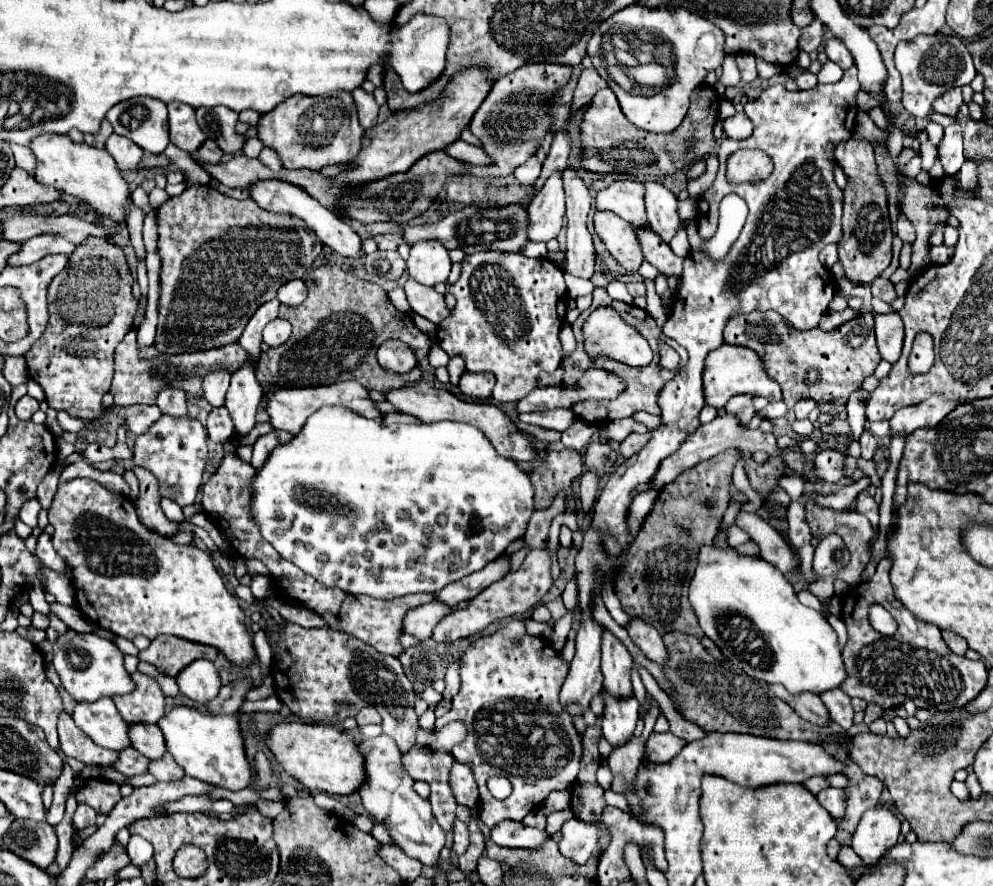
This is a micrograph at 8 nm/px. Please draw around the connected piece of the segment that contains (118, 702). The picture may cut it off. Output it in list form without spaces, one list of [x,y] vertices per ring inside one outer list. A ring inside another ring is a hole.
[[[133,673],[135,689],[127,695],[113,697],[115,707],[127,723],[157,723],[165,713],[165,695],[157,681],[145,673]]]

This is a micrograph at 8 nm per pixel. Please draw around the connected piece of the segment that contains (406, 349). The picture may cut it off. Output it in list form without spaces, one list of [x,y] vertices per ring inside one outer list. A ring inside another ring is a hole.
[[[385,341],[377,351],[377,359],[381,367],[395,373],[407,373],[417,365],[417,359],[411,347],[401,341]]]

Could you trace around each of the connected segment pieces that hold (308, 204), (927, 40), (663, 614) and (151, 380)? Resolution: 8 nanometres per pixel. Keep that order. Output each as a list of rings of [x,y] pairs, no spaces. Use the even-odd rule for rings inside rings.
[[[271,179],[271,181],[257,181],[257,185],[253,185],[249,191],[251,191],[253,201],[257,201],[257,205],[261,205],[263,209],[267,209],[271,213],[285,213],[285,215],[299,217],[321,239],[321,243],[329,245],[339,255],[343,255],[343,257],[359,257],[361,239],[347,225],[347,221],[341,219],[339,215],[335,215],[333,211],[329,211],[327,207],[323,207],[317,199],[309,197],[303,189],[297,189],[297,185],[289,185],[287,181]]]
[[[943,33],[901,41],[895,49],[895,65],[903,77],[903,107],[919,119],[925,119],[931,113],[931,105],[941,93],[951,87],[969,85],[977,75],[965,43],[957,35]]]
[[[735,447],[727,449],[707,461],[701,461],[693,469],[687,469],[659,491],[659,499],[647,515],[637,539],[625,551],[621,569],[617,571],[615,593],[619,595],[627,615],[649,617],[669,633],[687,633],[699,639],[703,637],[697,617],[687,601],[687,587],[693,577],[699,545],[711,543],[719,531],[719,519],[729,505],[731,471],[737,459],[739,451]],[[705,501],[715,505],[713,515],[701,507]],[[679,525],[689,529],[689,533],[679,529]]]
[[[131,329],[123,341],[115,349],[115,377],[111,385],[111,393],[115,397],[117,405],[153,405],[157,399],[157,393],[167,387],[183,389],[185,393],[201,393],[201,377],[207,369],[229,369],[235,371],[245,361],[245,351],[239,343],[231,343],[225,347],[209,349],[209,351],[197,351],[197,353],[181,353],[181,355],[157,355],[151,359],[143,359],[141,351],[137,347],[137,333]]]

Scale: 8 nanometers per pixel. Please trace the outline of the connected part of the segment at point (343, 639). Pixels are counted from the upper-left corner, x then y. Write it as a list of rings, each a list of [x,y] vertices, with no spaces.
[[[269,621],[267,631],[269,629],[273,631],[269,643],[277,643],[277,655],[273,657],[271,669],[275,695],[291,709],[291,713],[311,723],[339,725],[347,717],[355,717],[363,705],[373,705],[383,717],[383,733],[393,737],[403,755],[409,753],[419,729],[413,711],[417,695],[397,657],[379,653],[361,639],[329,627],[305,629],[287,623],[285,631],[279,633],[275,621]]]

